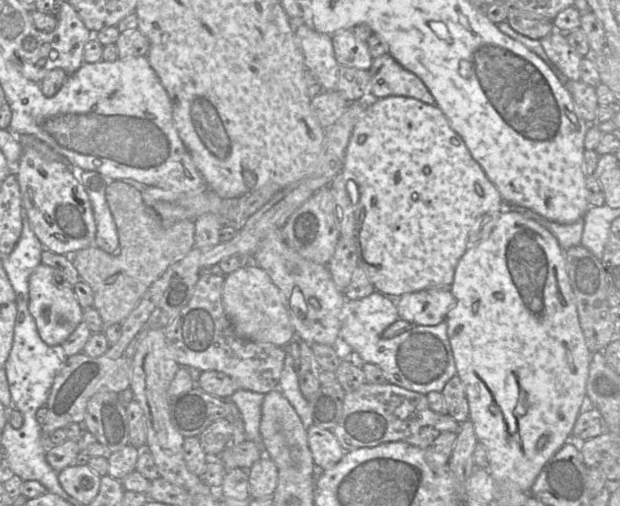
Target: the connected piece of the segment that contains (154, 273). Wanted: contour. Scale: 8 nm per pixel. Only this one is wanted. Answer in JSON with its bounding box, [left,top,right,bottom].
[70,181,195,325]

